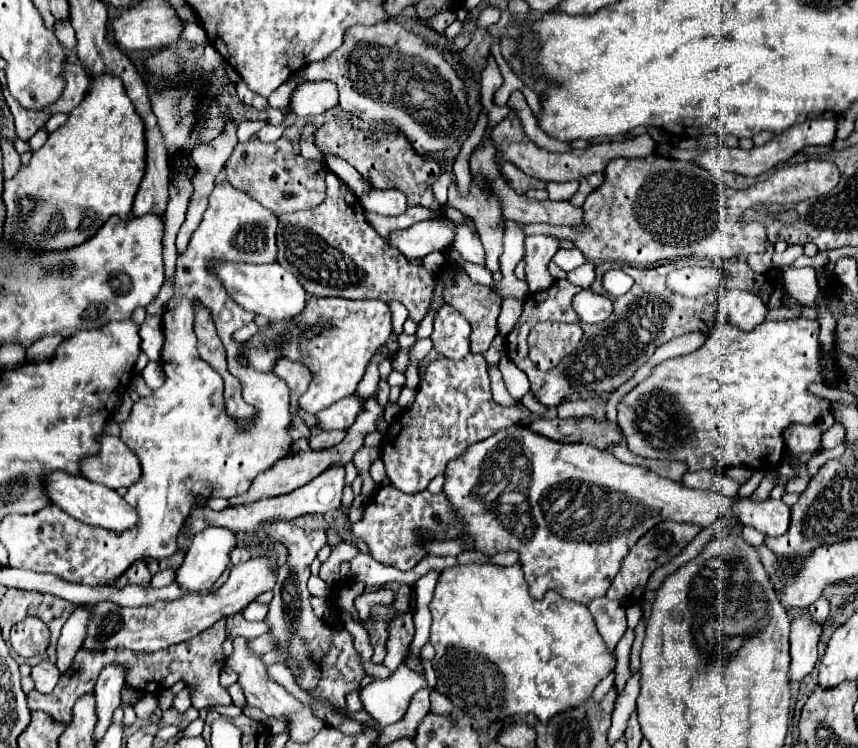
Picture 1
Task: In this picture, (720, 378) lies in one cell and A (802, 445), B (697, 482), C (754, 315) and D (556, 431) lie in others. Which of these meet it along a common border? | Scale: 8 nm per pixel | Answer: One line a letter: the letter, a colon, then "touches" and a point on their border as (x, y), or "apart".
A: touches (793, 425)
B: touches (702, 470)
C: touches (744, 330)
D: touches (621, 431)

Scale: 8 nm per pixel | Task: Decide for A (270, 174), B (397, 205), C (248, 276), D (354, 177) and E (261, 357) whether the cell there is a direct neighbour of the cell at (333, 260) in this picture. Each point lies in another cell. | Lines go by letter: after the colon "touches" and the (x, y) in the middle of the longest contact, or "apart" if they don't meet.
A: touches (316, 206)
B: touches (361, 204)
C: touches (294, 275)
D: touches (344, 183)
E: touches (347, 298)

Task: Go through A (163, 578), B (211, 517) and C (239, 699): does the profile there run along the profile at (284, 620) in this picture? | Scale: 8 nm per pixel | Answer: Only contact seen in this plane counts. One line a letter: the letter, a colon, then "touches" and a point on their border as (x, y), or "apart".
A: apart
B: touches (277, 520)
C: apart

